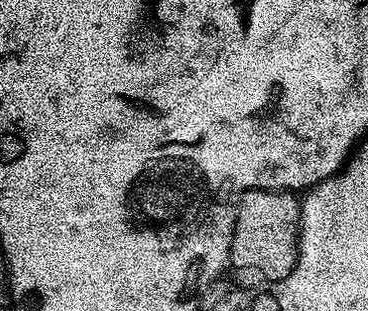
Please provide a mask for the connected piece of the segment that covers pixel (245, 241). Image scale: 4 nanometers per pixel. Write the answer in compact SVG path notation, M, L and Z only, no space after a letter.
M254 188L242 196L238 203L238 221L230 247L228 272L231 277L238 272L254 272L262 276L267 286L273 286L294 269L298 260L298 230L302 226L302 205L293 192Z

